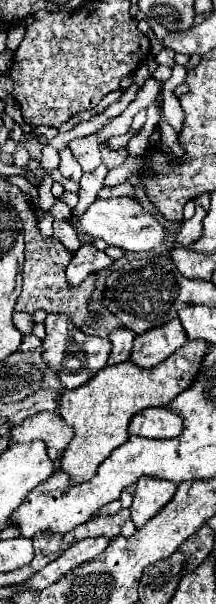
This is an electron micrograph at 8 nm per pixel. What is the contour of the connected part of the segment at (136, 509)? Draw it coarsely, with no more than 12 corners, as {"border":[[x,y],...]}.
{"border":[[138,479],[130,507],[140,529],[174,497],[174,481]]}

